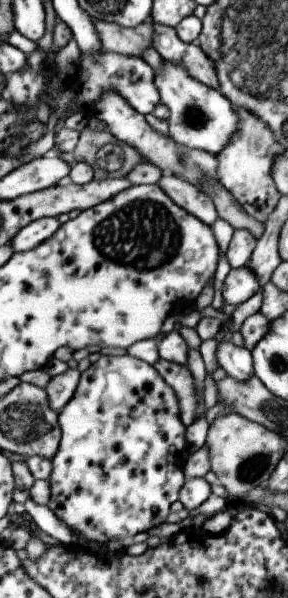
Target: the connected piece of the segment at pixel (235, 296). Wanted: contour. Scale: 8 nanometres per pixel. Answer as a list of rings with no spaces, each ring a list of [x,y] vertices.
[[[248,268],[230,269],[221,283],[221,296],[224,304],[238,305],[258,292],[256,276]]]

